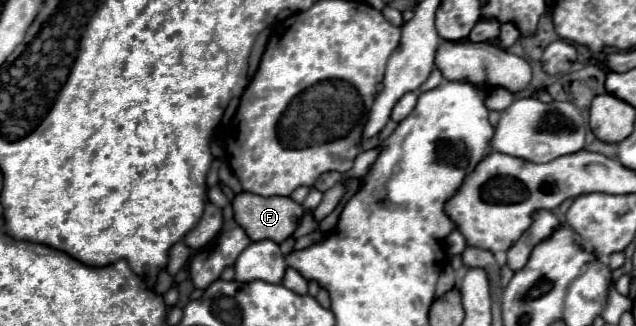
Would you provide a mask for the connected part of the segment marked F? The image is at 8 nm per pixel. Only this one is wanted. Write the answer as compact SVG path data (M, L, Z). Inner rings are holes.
M241 191L233 197L231 207L233 207L235 223L245 229L245 233L251 241L271 239L275 243L281 243L287 237L291 237L291 233L295 231L301 215L303 215L303 207L289 197L259 197L259 195L251 195L245 191Z

